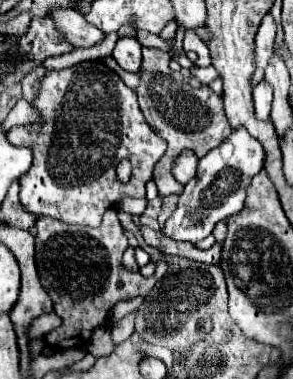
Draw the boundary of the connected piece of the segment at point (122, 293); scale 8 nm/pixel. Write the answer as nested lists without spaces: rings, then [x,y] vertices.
[[[109,208],[103,216],[101,226],[73,226],[55,218],[41,216],[37,220],[37,238],[35,238],[35,262],[37,272],[43,282],[45,292],[53,300],[57,316],[63,320],[59,328],[45,334],[49,346],[81,346],[89,340],[95,326],[99,326],[109,310],[127,298],[137,294],[149,294],[149,290],[165,276],[168,264],[164,260],[156,263],[156,272],[152,277],[143,278],[141,274],[129,272],[121,264],[121,256],[127,250],[127,236],[117,218],[117,210]]]

